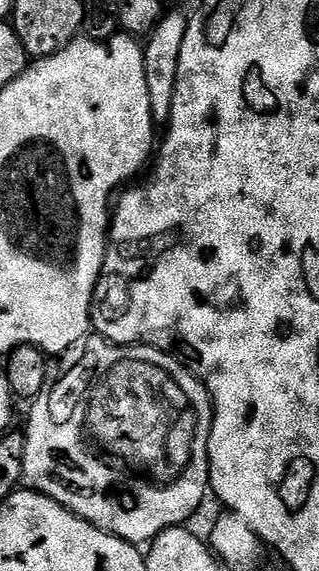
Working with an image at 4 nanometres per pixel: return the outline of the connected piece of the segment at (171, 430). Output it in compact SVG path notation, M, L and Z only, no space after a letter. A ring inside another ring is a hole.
M86 335L77 345L72 345L58 361L61 362L48 370L45 386L31 405L33 410L29 413L22 482L33 492L57 501L75 516L91 522L96 529L124 541L131 541L138 547L152 542L164 529L175 529L189 523L196 515L197 508L204 503L205 493L207 497L210 492L209 436L213 426L213 403L209 400L209 390L201 378L190 373L182 362L162 349L153 349L150 345L115 345L100 335Z

